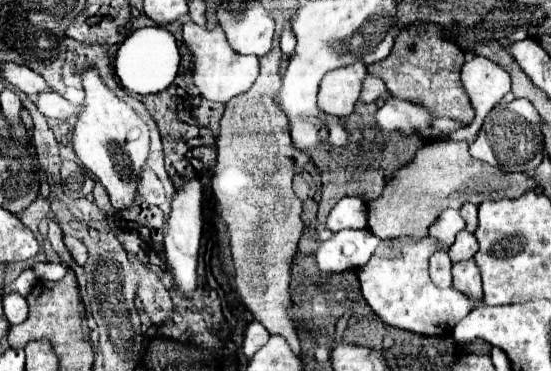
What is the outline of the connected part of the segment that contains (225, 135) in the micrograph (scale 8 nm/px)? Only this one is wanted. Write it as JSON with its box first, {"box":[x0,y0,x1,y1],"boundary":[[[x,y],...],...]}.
{"box":[211,34,309,354],"boundary":[[[275,34],[273,50],[261,58],[261,74],[257,84],[235,98],[227,102],[225,114],[221,118],[221,132],[217,138],[217,166],[211,180],[213,194],[221,208],[221,220],[227,226],[229,234],[229,248],[235,264],[235,286],[243,300],[243,304],[253,312],[255,320],[261,322],[269,334],[283,336],[291,350],[301,354],[299,338],[293,320],[289,318],[289,282],[291,282],[291,264],[293,256],[297,252],[297,242],[305,230],[305,222],[301,218],[303,214],[303,200],[293,190],[293,176],[299,172],[297,164],[309,164],[309,158],[305,158],[299,150],[293,148],[289,138],[289,124],[279,106],[273,100],[273,92],[279,88],[279,62],[283,54],[279,50],[279,34]]]}

